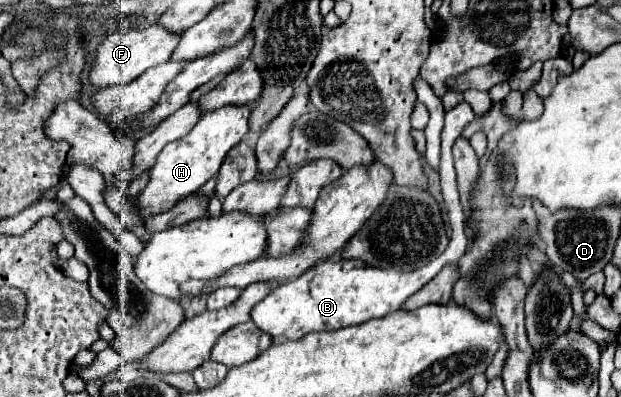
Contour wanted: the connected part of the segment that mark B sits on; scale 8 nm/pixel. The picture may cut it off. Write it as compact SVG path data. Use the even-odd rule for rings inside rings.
M461 102L459 106L455 106L453 110L449 110L445 114L445 128L441 134L439 176L441 176L441 194L443 194L445 206L449 210L452 236L447 248L437 260L429 262L427 266L422 266L419 270L403 272L403 270L394 268L373 268L359 260L337 260L335 262L335 258L331 258L327 262L321 262L319 266L313 266L299 278L275 286L259 304L253 306L251 320L255 322L255 326L261 332L269 334L271 338L283 336L289 340L299 340L309 332L339 330L345 326L363 324L371 318L383 318L385 314L399 310L401 304L411 294L421 290L445 264L456 264L465 253L468 239L464 232L463 208L459 202L451 146L453 146L455 138L461 136L461 130L465 128L465 124L471 122L473 118L475 118L475 112L467 102Z

